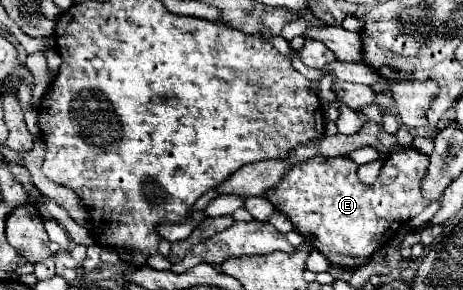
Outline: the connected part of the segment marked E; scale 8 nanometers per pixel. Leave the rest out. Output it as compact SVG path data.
M416 149L396 151L384 161L374 185L364 185L356 175L358 165L350 157L314 157L304 163L292 165L282 177L282 181L266 193L266 197L276 211L284 213L292 221L294 229L304 235L306 243L324 253L330 263L344 267L360 267L372 259L374 251L388 245L410 217L418 215L428 205L428 201L420 193L420 181L426 173L426 167L428 155Z

